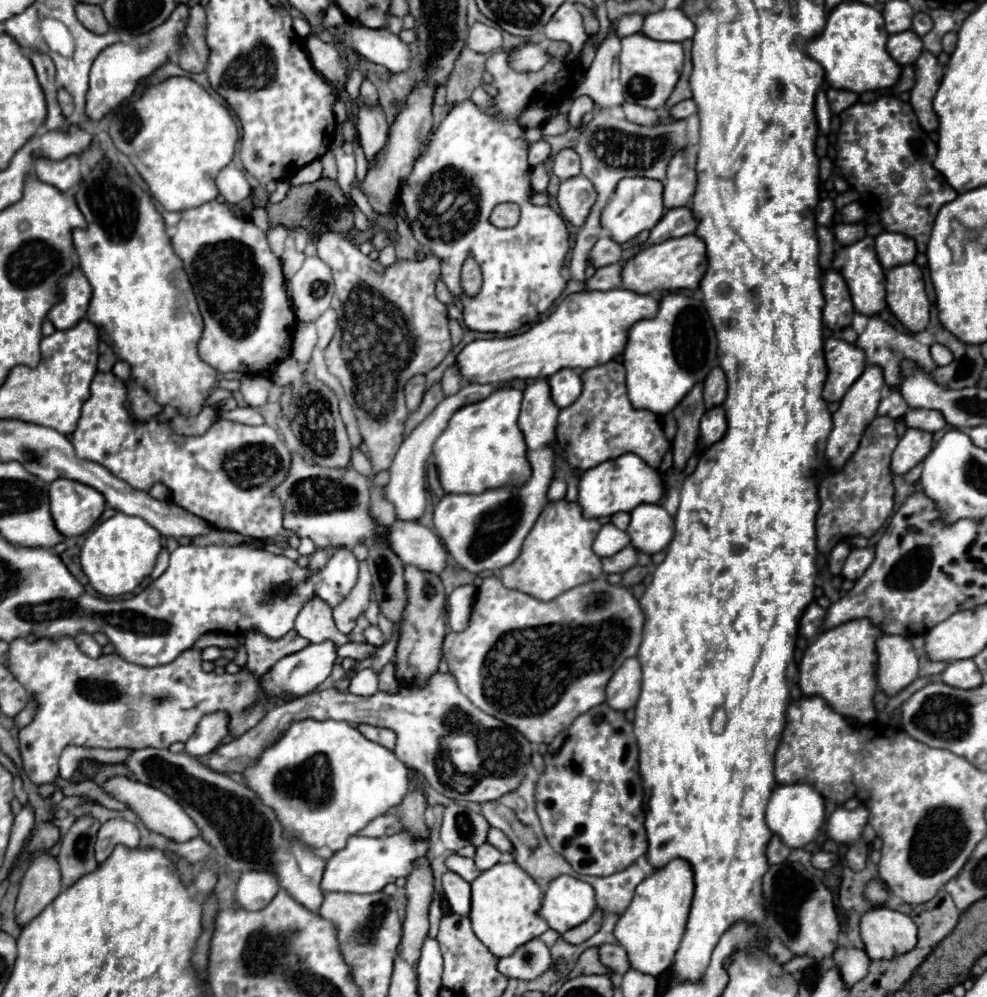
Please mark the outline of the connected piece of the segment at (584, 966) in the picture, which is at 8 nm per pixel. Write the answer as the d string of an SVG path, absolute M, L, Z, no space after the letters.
M590 947L590 949L586 949L586 951L580 955L580 959L578 959L576 967L570 971L570 975L568 975L568 977L592 975L592 973L604 973L604 975L608 975L608 973L610 973L610 971L608 971L608 967L604 967L604 965L600 963L598 947Z

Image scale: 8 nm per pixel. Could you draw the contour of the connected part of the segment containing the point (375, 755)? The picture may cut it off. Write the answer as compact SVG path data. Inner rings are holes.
M304 719L304 721L296 721L292 723L292 727L284 733L284 737L274 743L272 747L268 747L260 759L250 765L244 771L246 783L258 793L258 797L268 805L274 807L280 823L284 825L286 837L298 835L306 845L312 847L324 847L328 845L332 851L340 851L348 837L356 835L360 829L364 829L372 819L384 815L386 811L390 811L392 807L400 805L400 801L404 799L404 795L410 789L410 781L408 781L408 767L394 755L394 751L366 739L356 727L352 727L350 723L344 721L314 721L314 719ZM312 759L324 759L324 793L320 799L310 799L306 795L308 787L304 783L304 773L302 767L312 761ZM282 773L292 773L294 779L290 783L286 783L282 779Z

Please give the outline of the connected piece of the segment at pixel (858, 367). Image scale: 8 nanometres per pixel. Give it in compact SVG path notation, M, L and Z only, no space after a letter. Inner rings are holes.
M828 337L824 341L824 353L828 365L828 379L822 397L826 401L840 401L850 385L864 373L866 357L860 347L836 337Z

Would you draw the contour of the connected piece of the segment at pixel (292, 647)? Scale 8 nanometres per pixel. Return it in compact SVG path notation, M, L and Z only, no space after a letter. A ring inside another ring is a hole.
M246 631L244 647L248 651L248 663L244 671L230 675L230 673L206 673L202 671L202 657L198 649L182 651L172 663L160 667L140 667L134 663L124 661L120 655L110 653L98 659L84 655L72 637L64 637L60 641L38 639L28 643L24 639L14 639L8 649L8 669L12 675L24 685L24 689L36 697L38 711L30 725L20 729L20 755L24 763L24 773L30 777L32 783L52 783L58 777L58 757L62 749L70 743L82 743L84 747L170 747L176 741L188 741L192 729L196 729L202 715L212 711L226 711L230 713L230 735L240 737L248 729L252 729L268 711L266 699L258 687L258 679L280 659L290 653L296 653L308 645L308 639L300 639L296 631L288 631L282 639L268 639L258 631Z

